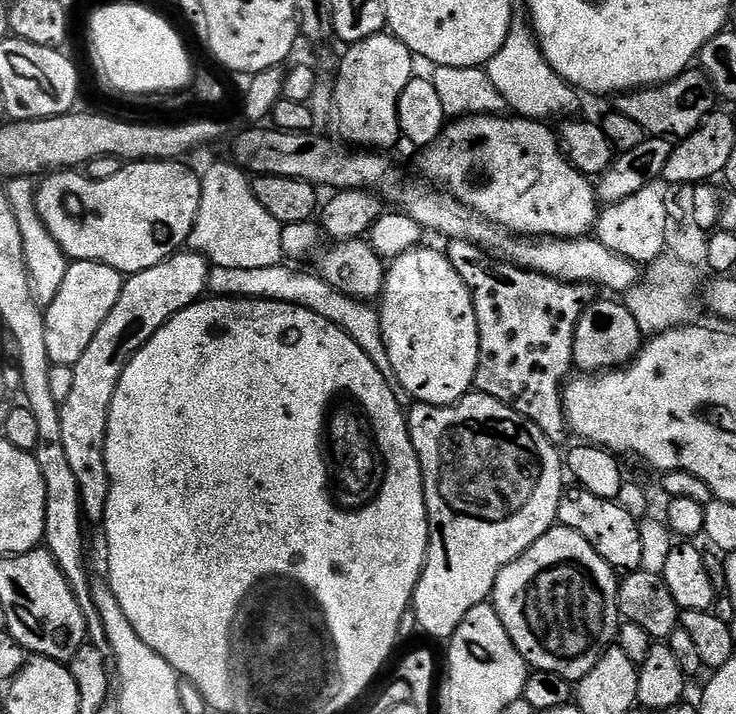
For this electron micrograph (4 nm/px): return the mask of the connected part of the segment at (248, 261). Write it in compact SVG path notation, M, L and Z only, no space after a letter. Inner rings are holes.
M226 160L216 162L201 175L200 200L195 224L188 235L187 247L222 269L261 269L283 261L283 225L253 194L249 175L239 165Z

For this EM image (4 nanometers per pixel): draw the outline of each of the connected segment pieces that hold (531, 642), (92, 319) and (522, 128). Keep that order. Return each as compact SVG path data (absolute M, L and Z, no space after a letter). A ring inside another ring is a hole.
M554 526L549 532L542 534L542 538L538 538L538 542L531 544L517 560L510 562L502 569L496 579L490 603L495 608L498 618L502 618L502 626L506 626L506 634L510 634L510 638L518 650L518 654L522 654L522 658L528 664L529 669L537 672L558 674L570 682L579 682L583 676L590 674L590 670L594 670L594 666L598 662L600 655L606 649L613 647L616 633L622 623L620 614L620 585L617 573L613 572L611 566L600 557L598 550L594 550L594 546L590 546L590 542L586 542L586 538L582 538L582 534L559 526Z
M73 260L69 263L66 278L62 278L58 294L54 294L54 302L50 302L44 312L46 354L52 364L74 366L78 358L86 354L86 346L90 346L94 334L98 334L98 326L102 326L110 310L114 310L114 302L118 302L118 294L122 294L125 279L125 273L102 262Z
M497 114L494 116L465 116L456 118L445 127L440 137L419 153L420 172L425 181L431 182L435 187L449 192L455 200L462 202L470 210L477 212L482 218L492 220L495 224L505 228L521 238L584 238L595 229L598 217L598 192L593 181L578 171L568 159L565 149L558 139L557 133L548 129L547 123L539 120L526 120L515 114Z

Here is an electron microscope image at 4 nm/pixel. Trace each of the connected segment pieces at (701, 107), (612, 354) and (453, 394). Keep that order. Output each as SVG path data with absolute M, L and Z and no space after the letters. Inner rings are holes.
M699 70L683 72L664 84L621 92L615 97L615 111L626 114L633 122L638 122L649 137L683 138L689 136L705 118L717 107L718 97L715 88L708 83L707 76Z
M593 298L580 312L574 330L572 359L575 367L584 374L595 374L621 367L635 360L642 347L642 335L630 310L619 299L599 300Z
M421 246L419 248L415 248L414 250L410 250L406 254L402 254L402 258L391 261L386 268L384 291L378 300L378 311L380 314L382 334L384 335L386 354L390 354L390 366L394 366L396 383L402 386L402 390L406 390L406 394L413 401L421 404L433 404L434 406L446 406L447 404L457 404L463 396L468 395L470 389L476 382L478 358L480 357L480 335L478 334L478 322L476 321L476 315L474 314L472 292L466 286L466 282L462 282L462 278L458 274L458 270L454 270L454 266L441 249L439 252L436 248Z

